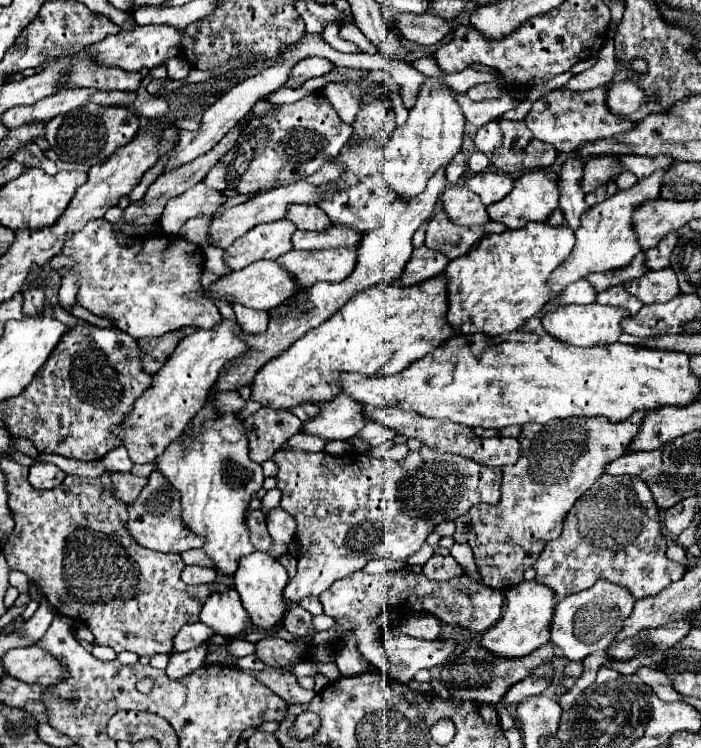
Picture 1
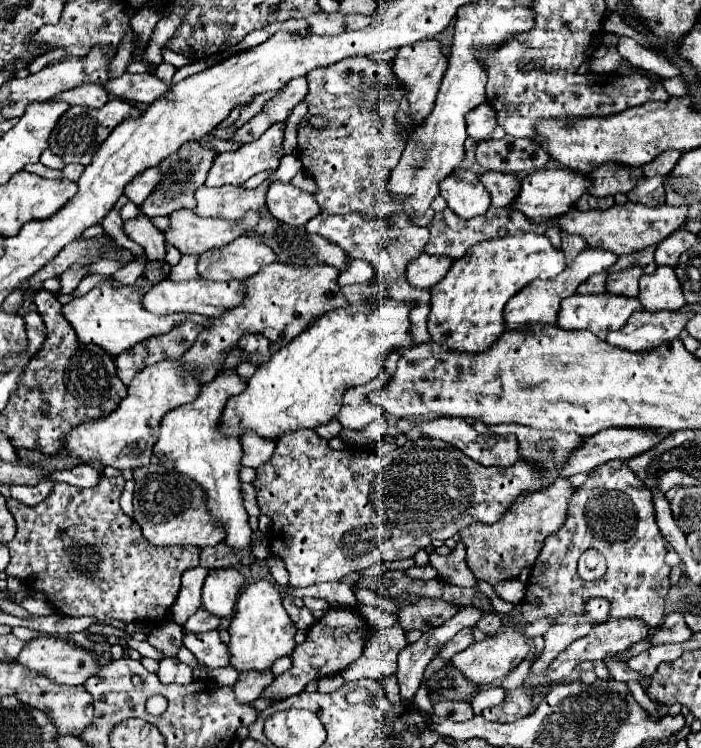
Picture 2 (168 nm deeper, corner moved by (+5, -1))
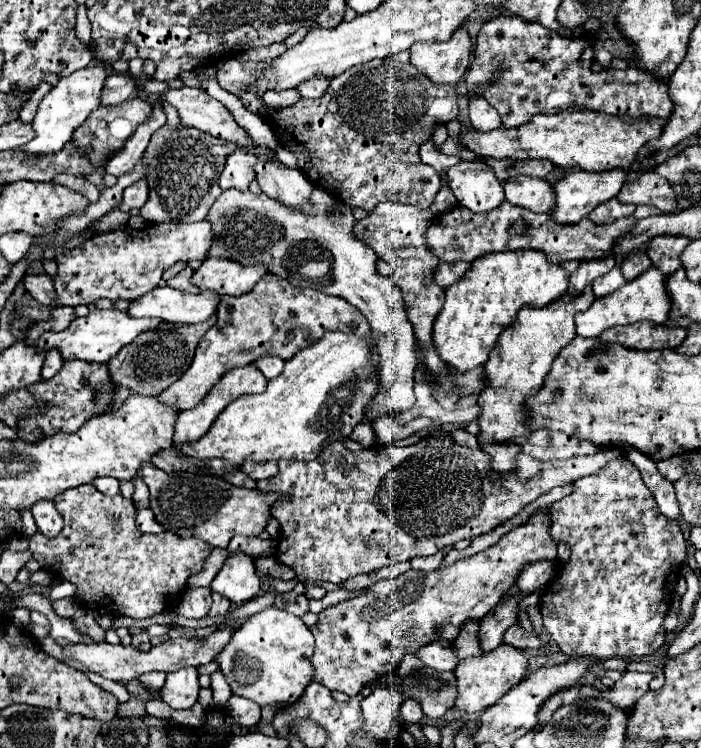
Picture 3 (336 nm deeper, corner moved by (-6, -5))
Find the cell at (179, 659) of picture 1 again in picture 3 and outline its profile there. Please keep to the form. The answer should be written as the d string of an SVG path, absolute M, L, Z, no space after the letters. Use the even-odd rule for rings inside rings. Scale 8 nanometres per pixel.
M180 668L166 676L164 686L160 688L162 700L174 710L188 710L196 704L200 692L196 668Z

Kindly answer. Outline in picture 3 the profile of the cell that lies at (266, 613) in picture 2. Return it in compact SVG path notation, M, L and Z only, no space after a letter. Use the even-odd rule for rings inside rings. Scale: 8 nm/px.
M270 606L250 616L214 660L230 684L232 694L248 698L262 708L276 706L278 712L284 712L304 696L304 690L312 682L312 652L314 636L308 626L298 616Z

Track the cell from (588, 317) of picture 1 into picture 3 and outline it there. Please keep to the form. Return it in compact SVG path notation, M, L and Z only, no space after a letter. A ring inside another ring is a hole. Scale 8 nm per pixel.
M648 268L648 272L644 272L644 276L638 276L638 280L626 282L624 288L618 288L616 292L596 298L594 304L586 310L576 314L576 332L578 336L584 338L596 338L600 336L600 332L612 328L612 326L620 326L620 324L634 324L634 322L652 322L654 326L660 326L668 320L668 312L670 312L670 296L666 290L666 278L658 268Z

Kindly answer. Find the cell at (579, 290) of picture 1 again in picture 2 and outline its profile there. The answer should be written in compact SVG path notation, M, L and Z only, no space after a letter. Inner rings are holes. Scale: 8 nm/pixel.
M607 272L595 274L577 288L577 294L601 294L605 292L605 280L607 280Z

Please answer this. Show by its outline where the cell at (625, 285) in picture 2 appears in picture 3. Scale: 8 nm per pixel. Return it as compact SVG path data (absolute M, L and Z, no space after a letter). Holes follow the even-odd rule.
M634 252L628 254L622 262L622 274L626 280L634 280L636 276L640 276L642 272L646 272L652 266L652 262L648 260L646 252Z

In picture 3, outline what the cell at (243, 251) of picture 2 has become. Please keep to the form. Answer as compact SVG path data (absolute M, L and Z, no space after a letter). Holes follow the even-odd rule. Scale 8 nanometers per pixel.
M206 258L192 274L192 284L200 290L216 292L220 296L242 296L268 274L264 266L242 266L224 258Z

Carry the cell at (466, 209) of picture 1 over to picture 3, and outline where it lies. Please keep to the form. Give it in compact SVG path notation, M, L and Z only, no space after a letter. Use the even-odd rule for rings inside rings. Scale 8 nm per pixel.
M484 160L461 161L448 170L446 178L456 200L476 214L490 212L504 200L502 184Z

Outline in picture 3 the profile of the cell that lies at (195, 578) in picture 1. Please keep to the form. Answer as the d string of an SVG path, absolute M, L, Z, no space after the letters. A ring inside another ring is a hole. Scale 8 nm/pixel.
M196 588L184 592L176 604L176 612L186 618L196 618L196 620L204 618L210 612L210 604L212 604L210 594L212 594L210 588Z

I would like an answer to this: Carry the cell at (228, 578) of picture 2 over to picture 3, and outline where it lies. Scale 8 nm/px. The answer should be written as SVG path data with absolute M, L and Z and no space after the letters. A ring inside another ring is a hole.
M232 552L226 558L222 570L212 580L210 588L224 594L234 604L252 600L260 590L260 578L254 568L254 558L242 552Z

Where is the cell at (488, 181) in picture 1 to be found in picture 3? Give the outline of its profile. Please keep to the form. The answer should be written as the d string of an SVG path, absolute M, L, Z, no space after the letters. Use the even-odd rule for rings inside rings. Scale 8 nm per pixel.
M516 176L504 184L506 200L532 212L550 212L554 204L552 184L548 180L532 180L530 176Z

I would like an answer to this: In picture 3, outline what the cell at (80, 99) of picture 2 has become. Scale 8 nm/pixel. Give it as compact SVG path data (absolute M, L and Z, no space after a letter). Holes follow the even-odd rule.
M110 74L104 90L102 90L102 104L122 104L128 98L138 94L138 80L132 74Z

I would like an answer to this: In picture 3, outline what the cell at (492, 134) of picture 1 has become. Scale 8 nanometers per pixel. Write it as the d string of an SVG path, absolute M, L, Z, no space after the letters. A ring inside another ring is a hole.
M478 96L470 98L468 100L468 114L470 114L470 124L480 132L490 132L490 130L502 126L500 114L484 98L478 98Z

